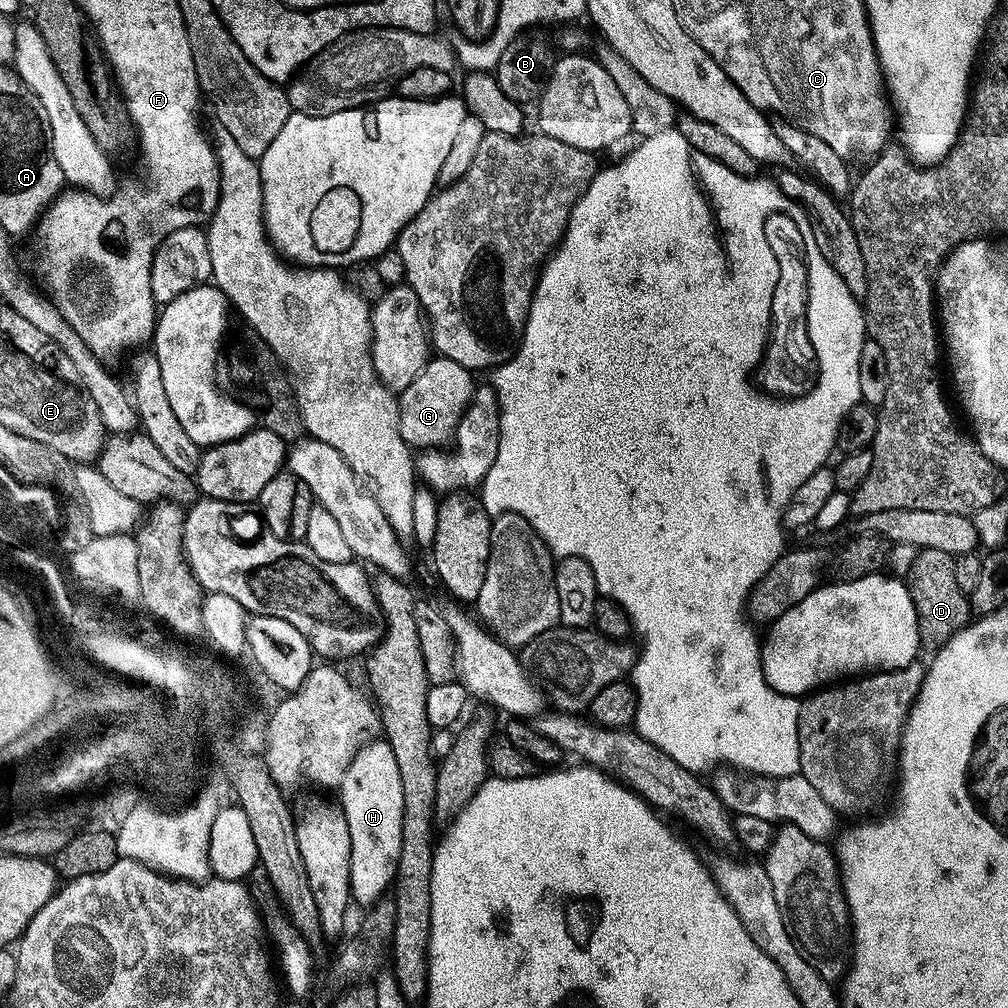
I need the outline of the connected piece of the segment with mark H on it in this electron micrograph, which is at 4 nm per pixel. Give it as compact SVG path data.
M376 738L364 745L350 762L350 770L342 778L338 789L338 803L346 814L346 826L350 826L350 887L355 903L369 906L381 899L393 887L398 858L402 854L402 774L398 774L398 762L394 762L394 750L387 739Z

